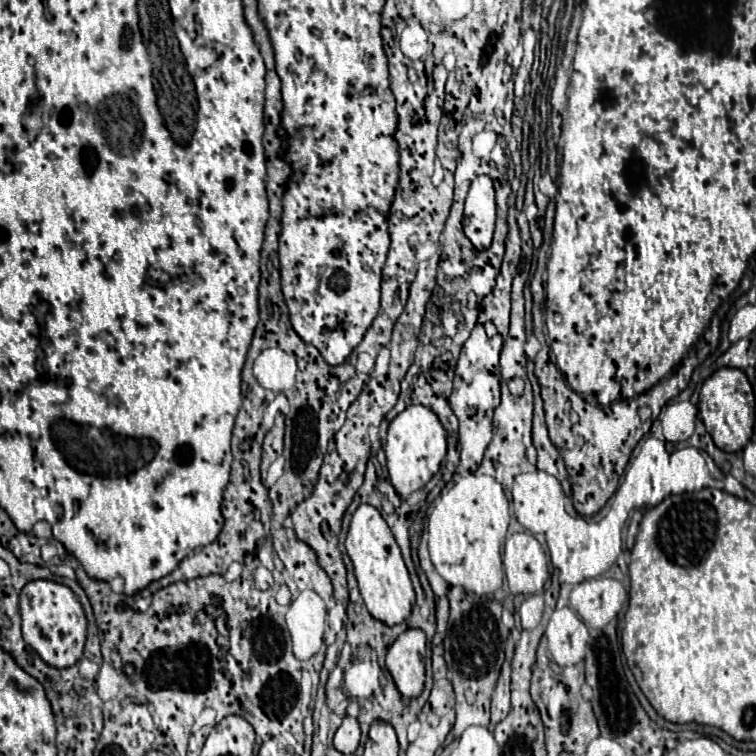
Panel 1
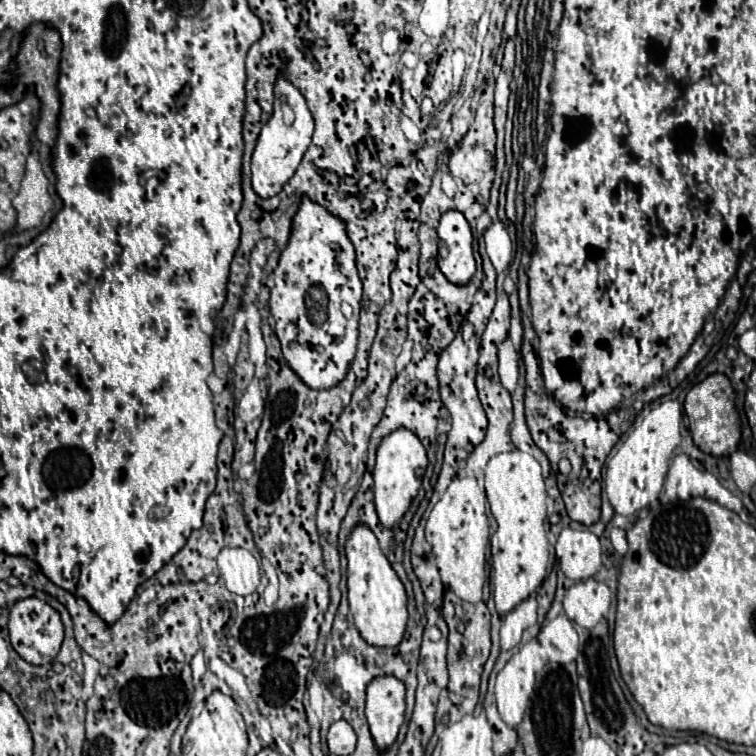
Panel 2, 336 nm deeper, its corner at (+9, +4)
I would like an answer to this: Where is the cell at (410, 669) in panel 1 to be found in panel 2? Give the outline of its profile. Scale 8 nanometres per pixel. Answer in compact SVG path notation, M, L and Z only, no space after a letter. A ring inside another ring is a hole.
M393 674L377 676L367 686L367 720L379 750L391 746L405 714L405 684Z

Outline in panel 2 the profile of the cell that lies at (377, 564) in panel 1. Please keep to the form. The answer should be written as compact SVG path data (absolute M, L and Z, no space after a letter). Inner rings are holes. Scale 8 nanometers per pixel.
M363 524L353 528L345 544L345 554L349 560L349 610L357 630L371 646L397 646L407 626L407 592L403 588L403 582L381 552L373 532L369 532L369 528L365 528Z

